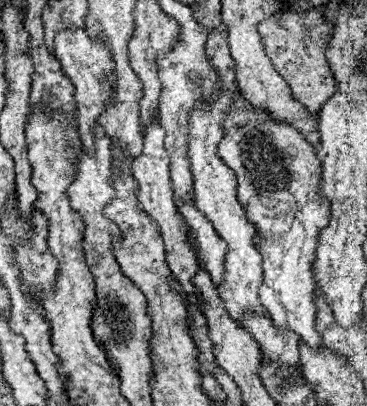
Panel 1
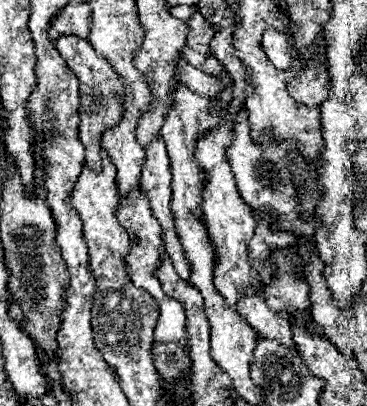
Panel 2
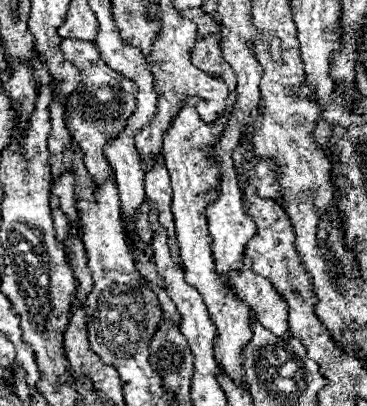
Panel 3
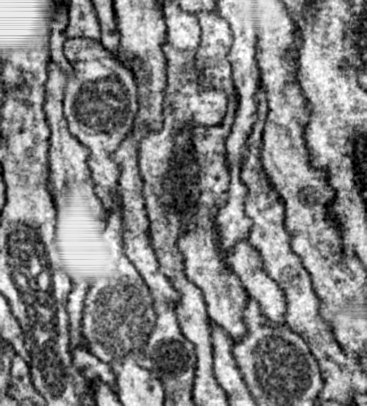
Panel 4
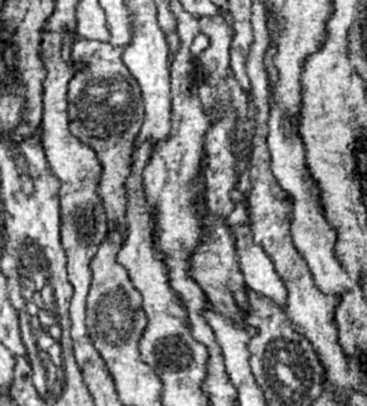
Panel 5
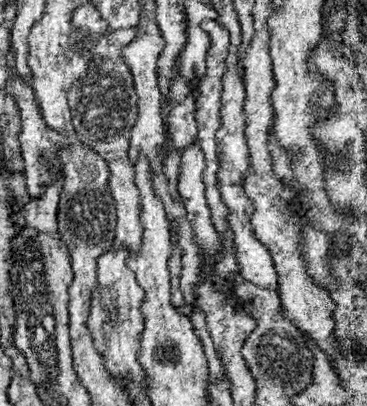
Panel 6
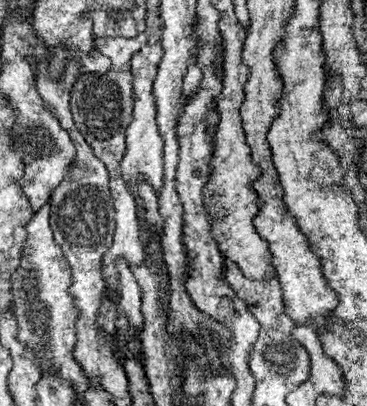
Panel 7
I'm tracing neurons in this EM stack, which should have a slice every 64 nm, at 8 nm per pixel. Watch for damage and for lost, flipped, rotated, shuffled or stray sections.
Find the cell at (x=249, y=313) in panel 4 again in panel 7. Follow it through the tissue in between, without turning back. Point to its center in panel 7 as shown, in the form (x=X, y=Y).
(x=280, y=366)

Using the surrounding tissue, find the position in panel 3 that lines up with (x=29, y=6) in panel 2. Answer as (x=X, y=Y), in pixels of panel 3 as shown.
(x=29, y=6)

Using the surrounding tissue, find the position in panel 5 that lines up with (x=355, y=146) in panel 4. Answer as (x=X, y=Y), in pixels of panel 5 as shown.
(x=355, y=148)

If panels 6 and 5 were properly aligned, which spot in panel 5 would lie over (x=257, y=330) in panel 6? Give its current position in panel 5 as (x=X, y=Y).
(x=264, y=336)

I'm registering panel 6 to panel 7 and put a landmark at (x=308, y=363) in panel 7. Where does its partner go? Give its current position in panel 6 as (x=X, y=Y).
(x=306, y=363)

